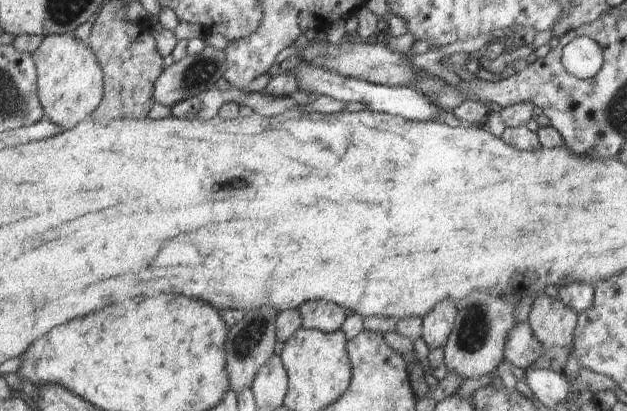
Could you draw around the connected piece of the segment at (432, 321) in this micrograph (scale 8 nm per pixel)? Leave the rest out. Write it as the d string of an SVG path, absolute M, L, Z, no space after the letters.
M444 299L431 309L423 318L423 338L429 348L439 348L446 345L448 336L454 327L457 309L452 299Z

